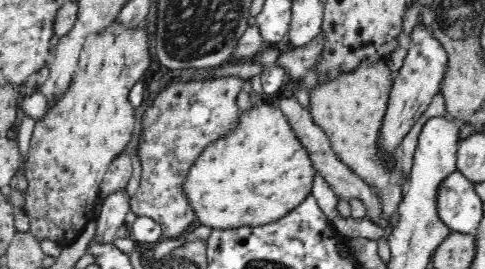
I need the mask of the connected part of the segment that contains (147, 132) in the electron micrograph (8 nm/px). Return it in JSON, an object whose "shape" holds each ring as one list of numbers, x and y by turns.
{"shape":[[221,77,209,81,171,83,158,92,142,118,142,132,137,144,141,162,139,188,130,198,133,216,147,216,162,227,162,235,179,237,196,220,194,210,182,194,182,182,190,172,192,162,202,154,204,146,234,132,240,110,236,105,238,92,243,88,240,77]]}

